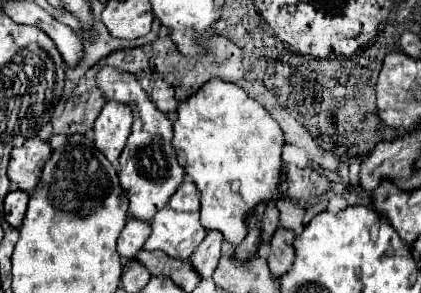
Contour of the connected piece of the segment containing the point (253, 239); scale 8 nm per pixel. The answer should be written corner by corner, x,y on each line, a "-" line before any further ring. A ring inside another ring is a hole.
251,214
251,218
247,220
247,228
249,228
247,238
235,248
235,256
239,260
249,260
259,250
259,222
255,214

